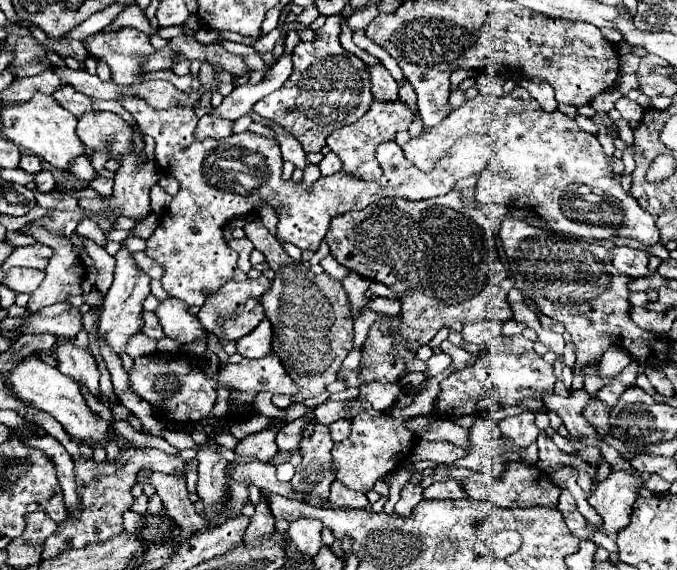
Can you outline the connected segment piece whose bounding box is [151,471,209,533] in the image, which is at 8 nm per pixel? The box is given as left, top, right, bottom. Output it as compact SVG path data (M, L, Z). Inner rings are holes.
M153 471L151 485L157 489L159 497L163 499L165 511L173 515L177 523L181 523L181 531L197 533L201 529L209 529L207 521L195 511L195 505L189 501L185 477L173 477L167 473Z

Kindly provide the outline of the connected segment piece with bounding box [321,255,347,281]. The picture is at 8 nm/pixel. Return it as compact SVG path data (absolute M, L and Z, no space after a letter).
M333 255L325 257L325 259L321 261L321 265L323 265L325 273L329 273L329 275L331 275L333 279L337 279L337 281L341 281L341 279L347 275L347 271L343 269L343 265L339 265L339 263L335 261L335 257L333 257Z

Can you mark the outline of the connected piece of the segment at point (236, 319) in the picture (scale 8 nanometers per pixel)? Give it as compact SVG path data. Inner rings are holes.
M261 275L257 279L245 279L245 281L227 281L221 289L213 291L207 297L207 301L201 307L197 317L203 323L203 327L207 327L209 333L215 333L219 339L225 339L225 341L237 341L239 337L249 335L259 325L259 321L265 317L265 311L263 311L261 303L259 303L259 307L255 307L255 311L245 311L243 303L249 297L261 299L261 295L267 291L267 287L271 287L271 281L265 275ZM219 319L223 319L223 325L219 323Z

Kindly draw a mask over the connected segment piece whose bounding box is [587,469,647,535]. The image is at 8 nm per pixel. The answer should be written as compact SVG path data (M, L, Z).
M629 469L629 471L611 471L609 477L597 483L589 495L591 507L603 517L603 533L615 535L629 523L629 515L637 501L637 493L645 481L647 473Z

